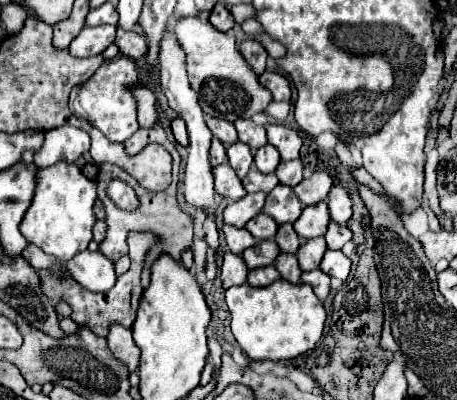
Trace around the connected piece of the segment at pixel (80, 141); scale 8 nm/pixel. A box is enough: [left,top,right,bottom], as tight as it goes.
[34,126,90,168]

